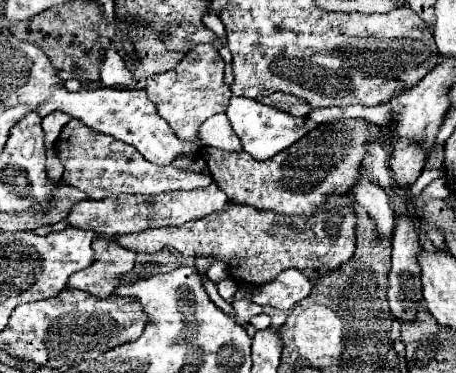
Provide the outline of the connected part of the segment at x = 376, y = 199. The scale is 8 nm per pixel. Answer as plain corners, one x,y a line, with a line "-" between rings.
361,171
361,179
357,181
357,187
353,187
353,195
355,201
367,209
369,217
377,225
377,231
391,239
391,231
395,227
395,213
391,209
391,201
385,189
377,187
377,183
373,183
365,175
365,171

